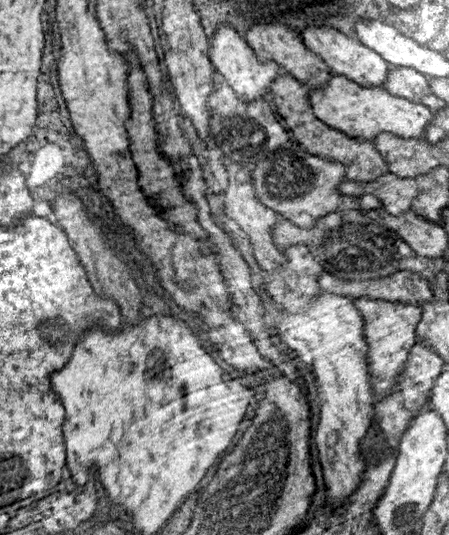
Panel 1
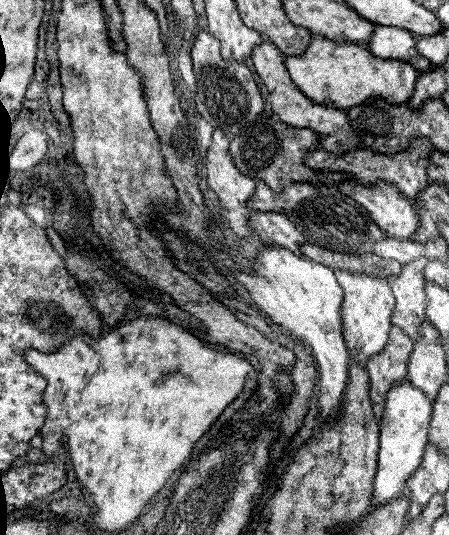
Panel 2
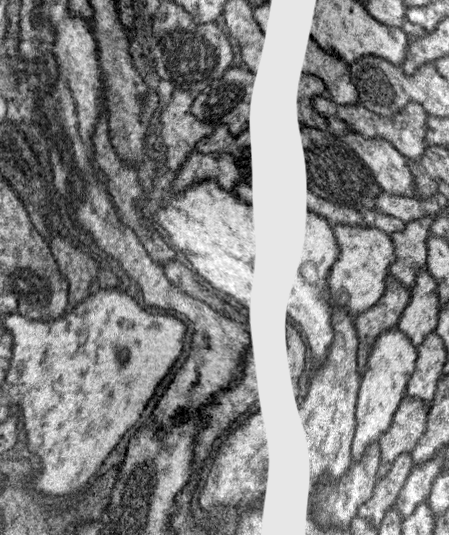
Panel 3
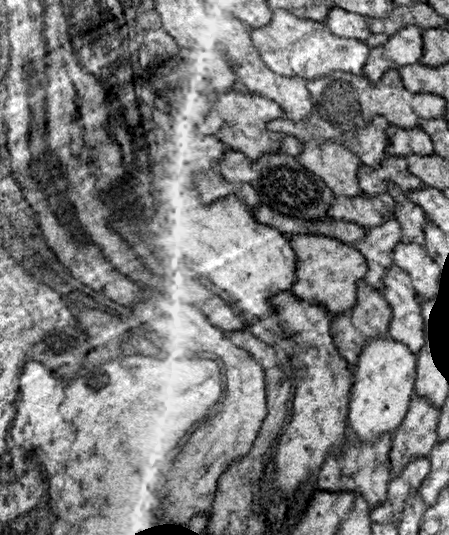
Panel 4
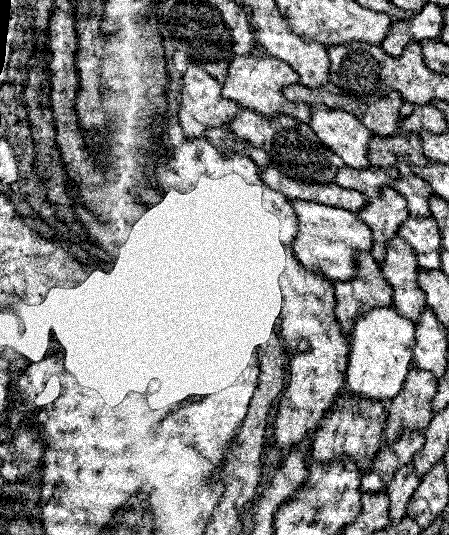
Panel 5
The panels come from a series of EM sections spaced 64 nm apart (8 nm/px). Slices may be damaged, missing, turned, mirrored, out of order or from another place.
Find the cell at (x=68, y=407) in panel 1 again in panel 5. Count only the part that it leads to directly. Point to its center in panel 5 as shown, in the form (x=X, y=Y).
(x=108, y=412)

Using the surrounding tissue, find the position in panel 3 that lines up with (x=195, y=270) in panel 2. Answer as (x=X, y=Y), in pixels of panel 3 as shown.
(x=138, y=220)

